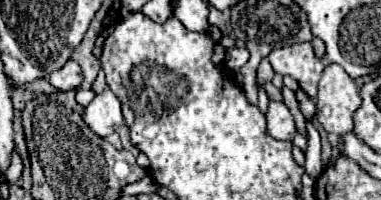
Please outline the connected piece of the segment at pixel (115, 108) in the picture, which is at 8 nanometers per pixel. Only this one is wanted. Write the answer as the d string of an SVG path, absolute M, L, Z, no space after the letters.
M106 88L104 92L100 92L88 106L84 112L86 124L102 138L106 138L108 134L116 132L122 124L124 124L124 116L122 116L122 102L120 98Z

